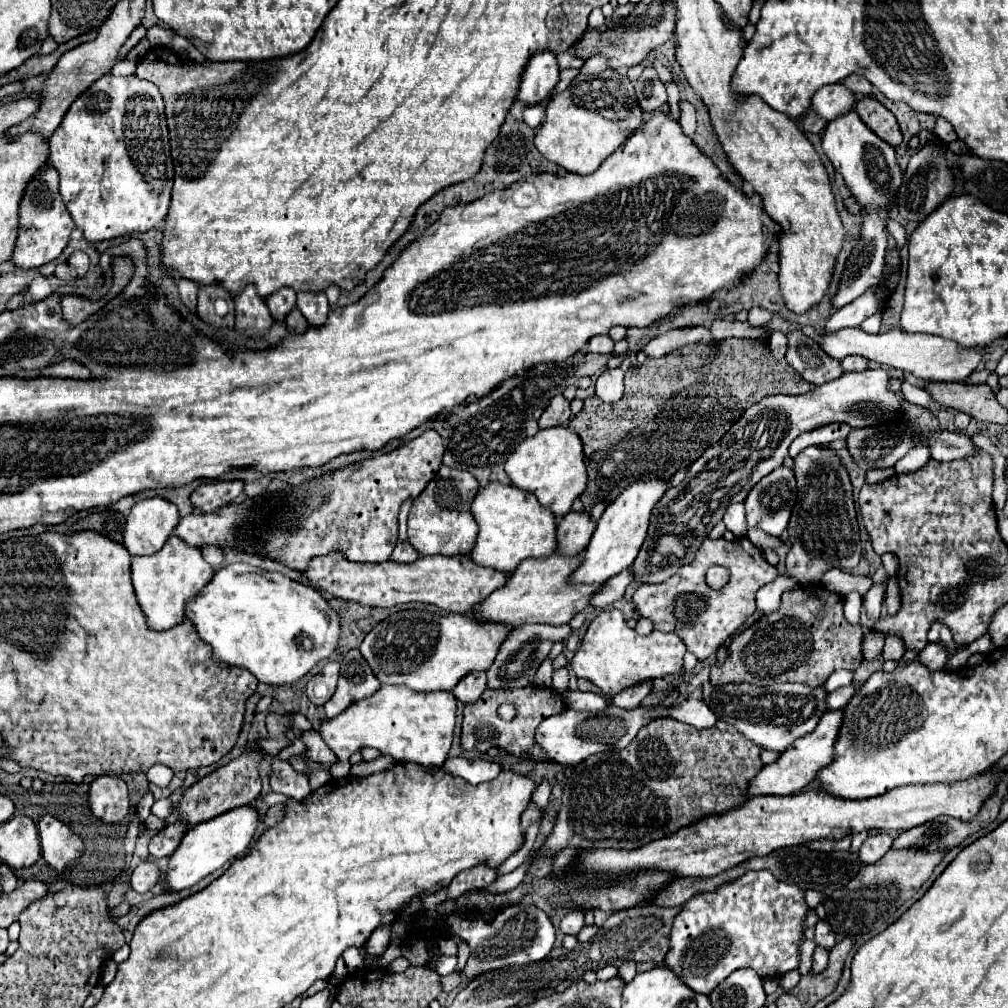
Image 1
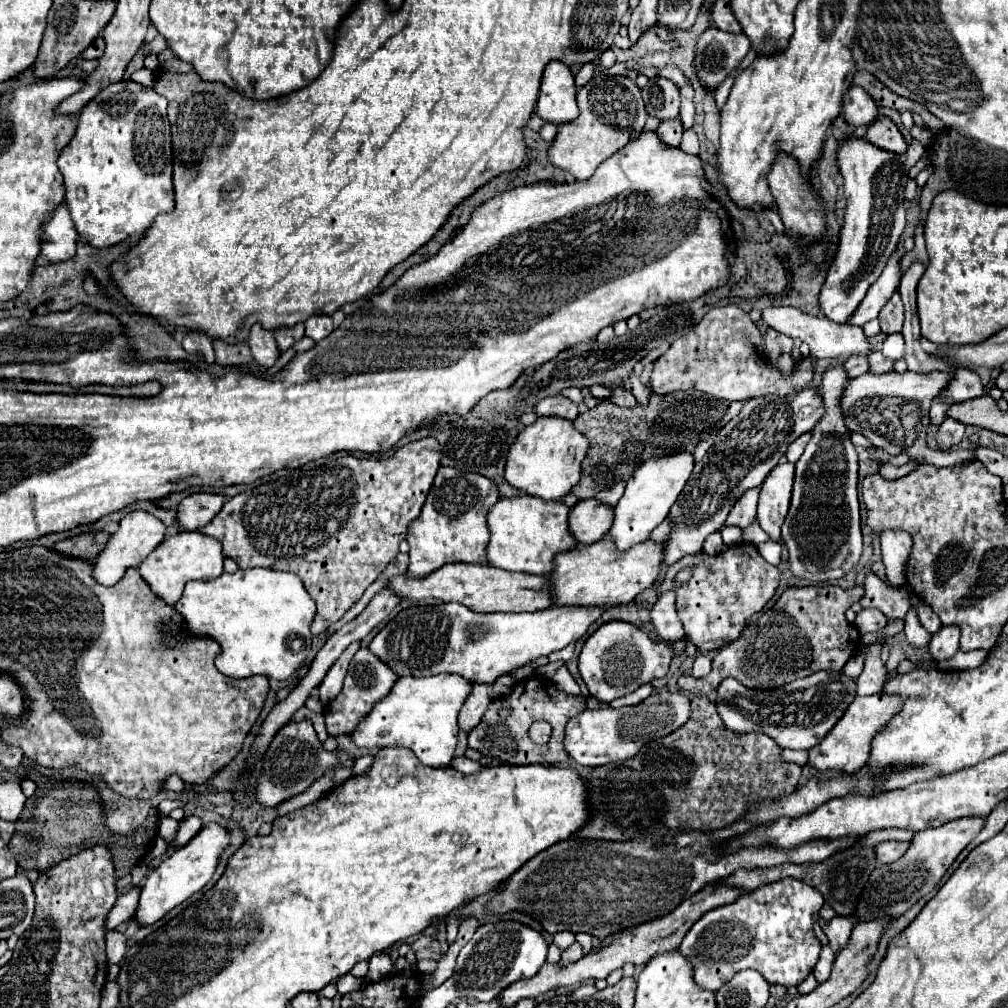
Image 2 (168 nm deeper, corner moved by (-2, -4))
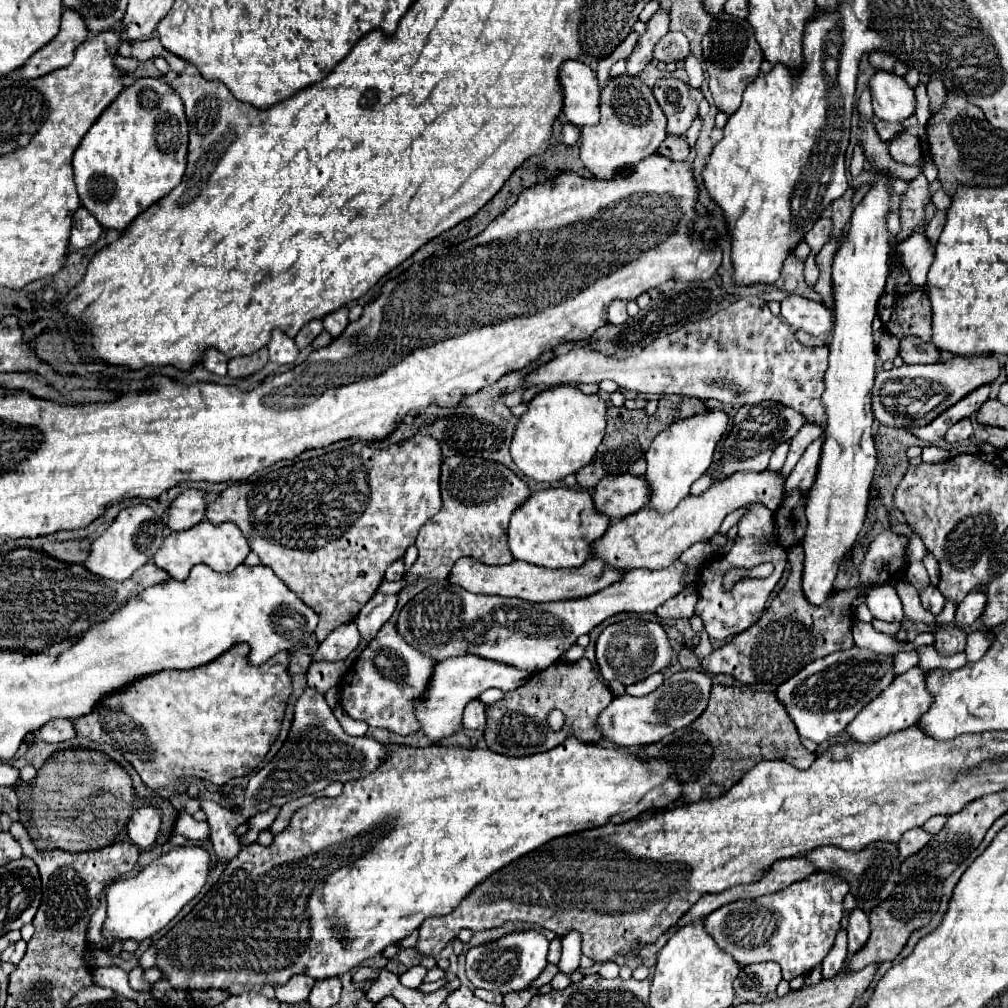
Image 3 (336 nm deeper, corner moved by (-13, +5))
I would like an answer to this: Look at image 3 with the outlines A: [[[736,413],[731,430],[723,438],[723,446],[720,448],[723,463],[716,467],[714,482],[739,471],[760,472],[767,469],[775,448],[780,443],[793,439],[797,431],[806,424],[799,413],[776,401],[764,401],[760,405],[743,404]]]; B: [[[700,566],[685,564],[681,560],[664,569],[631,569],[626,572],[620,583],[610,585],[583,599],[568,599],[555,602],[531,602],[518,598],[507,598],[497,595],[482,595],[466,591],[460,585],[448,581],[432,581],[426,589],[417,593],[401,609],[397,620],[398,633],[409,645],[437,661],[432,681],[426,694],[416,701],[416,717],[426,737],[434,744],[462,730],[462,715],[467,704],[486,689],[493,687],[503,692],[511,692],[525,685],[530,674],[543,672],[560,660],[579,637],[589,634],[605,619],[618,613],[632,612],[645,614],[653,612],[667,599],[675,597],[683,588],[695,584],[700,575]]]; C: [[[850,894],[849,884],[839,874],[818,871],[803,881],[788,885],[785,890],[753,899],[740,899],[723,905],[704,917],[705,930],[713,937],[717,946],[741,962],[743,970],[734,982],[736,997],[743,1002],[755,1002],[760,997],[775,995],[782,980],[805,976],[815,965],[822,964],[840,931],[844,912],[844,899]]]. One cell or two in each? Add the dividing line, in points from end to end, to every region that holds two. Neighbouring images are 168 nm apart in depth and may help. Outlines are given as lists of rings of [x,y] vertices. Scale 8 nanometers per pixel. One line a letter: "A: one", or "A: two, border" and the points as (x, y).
A: one
B: two, border (437, 662), (450, 656), (471, 652), (523, 668), (529, 674)
C: two, border (744, 966), (749, 963), (774, 961), (780, 967), (782, 979)

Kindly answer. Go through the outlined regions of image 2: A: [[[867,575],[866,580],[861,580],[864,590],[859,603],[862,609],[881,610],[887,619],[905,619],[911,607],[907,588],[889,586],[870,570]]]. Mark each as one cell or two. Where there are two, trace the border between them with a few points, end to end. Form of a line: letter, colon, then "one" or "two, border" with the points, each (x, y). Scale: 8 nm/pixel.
A: one

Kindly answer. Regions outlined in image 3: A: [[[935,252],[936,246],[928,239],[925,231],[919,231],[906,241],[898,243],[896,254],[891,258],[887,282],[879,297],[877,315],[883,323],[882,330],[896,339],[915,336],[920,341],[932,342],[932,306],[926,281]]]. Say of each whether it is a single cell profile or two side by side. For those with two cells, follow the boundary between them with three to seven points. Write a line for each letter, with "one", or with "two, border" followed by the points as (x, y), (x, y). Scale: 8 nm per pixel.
A: two, border (896, 253), (909, 279), (915, 284), (925, 285)

